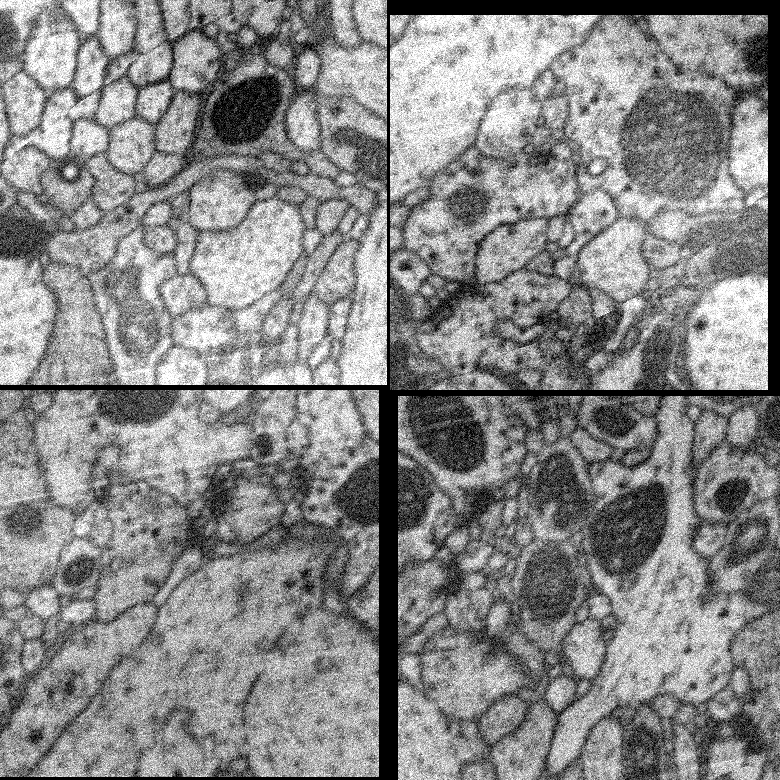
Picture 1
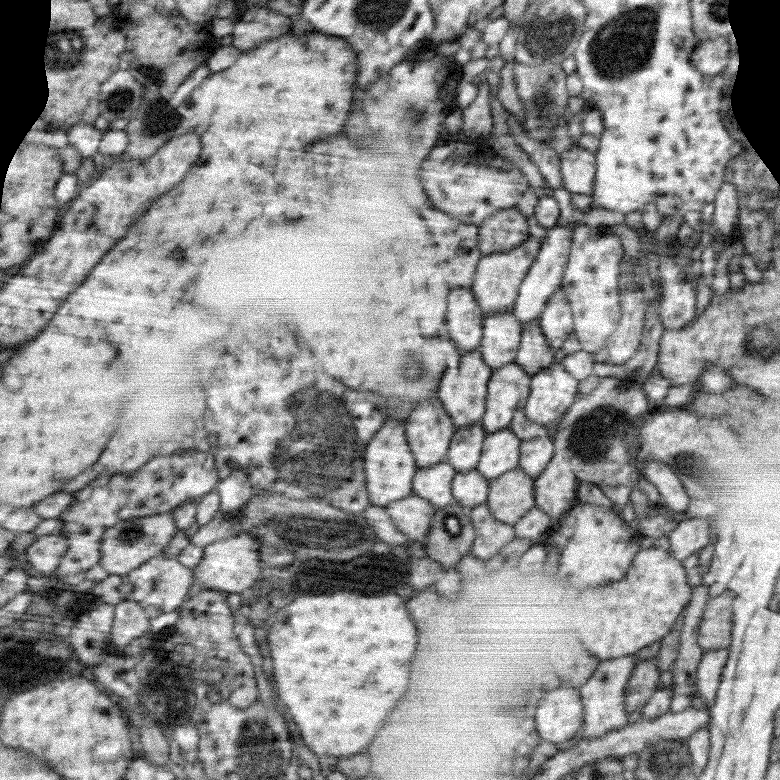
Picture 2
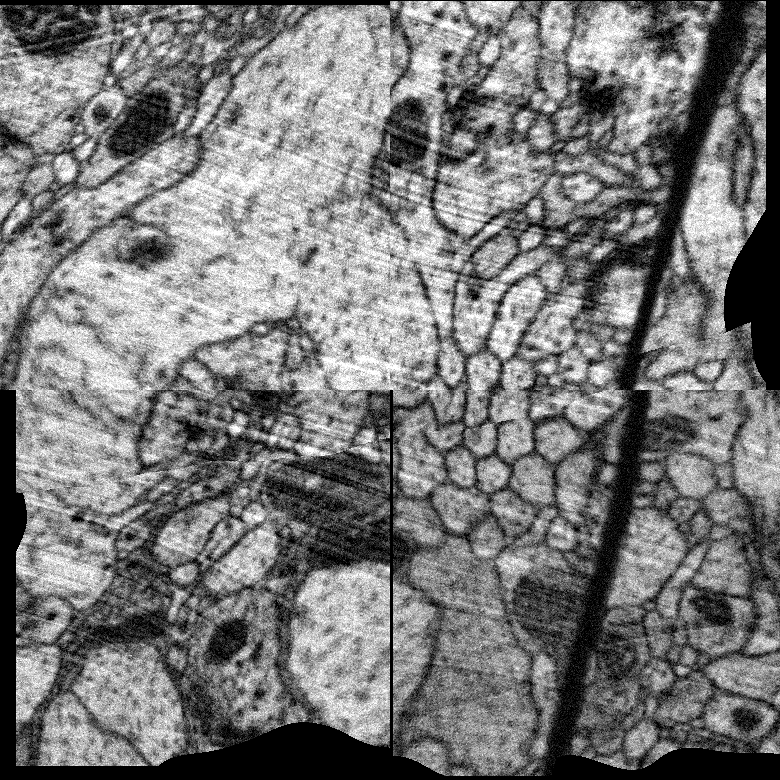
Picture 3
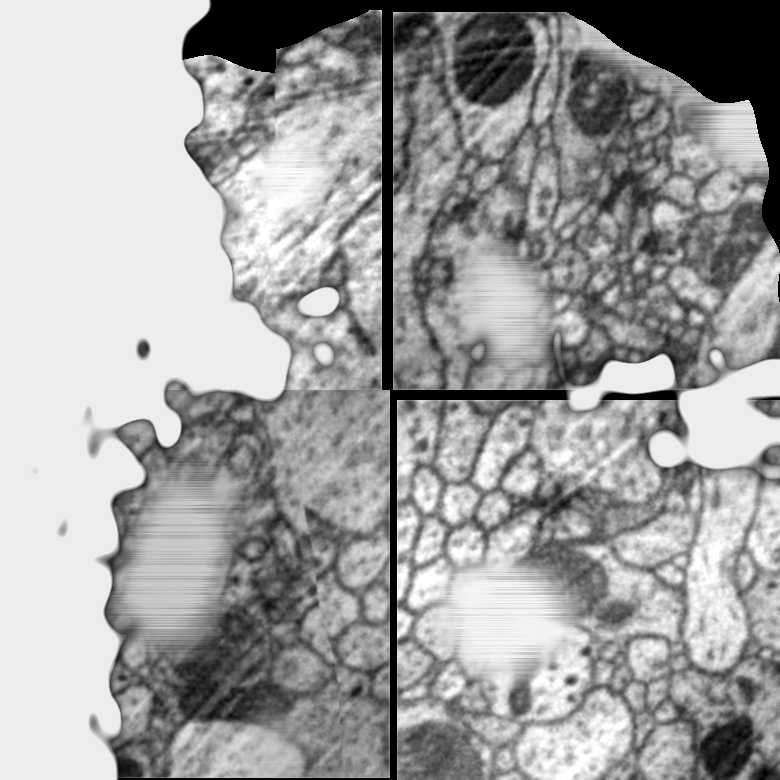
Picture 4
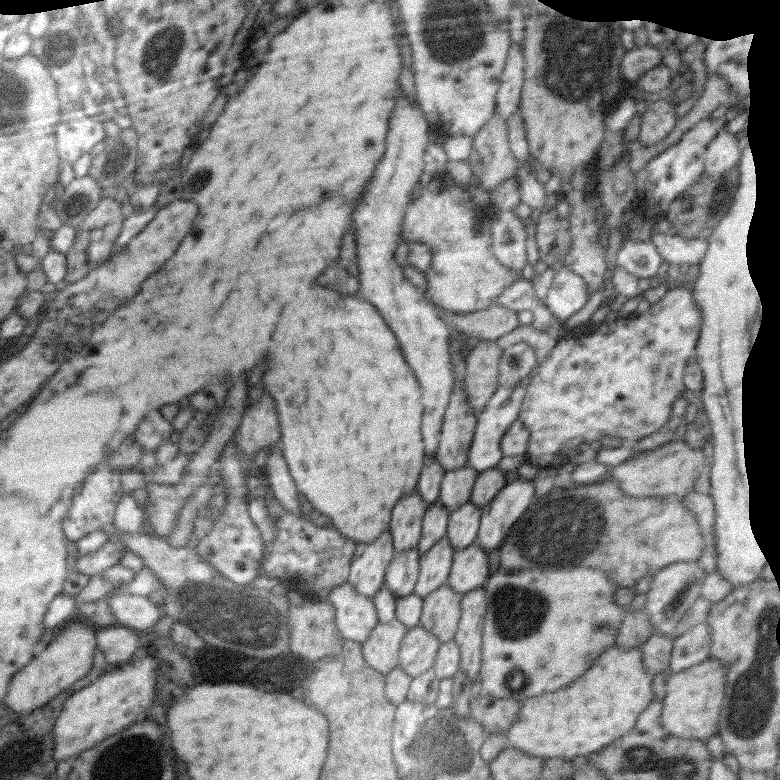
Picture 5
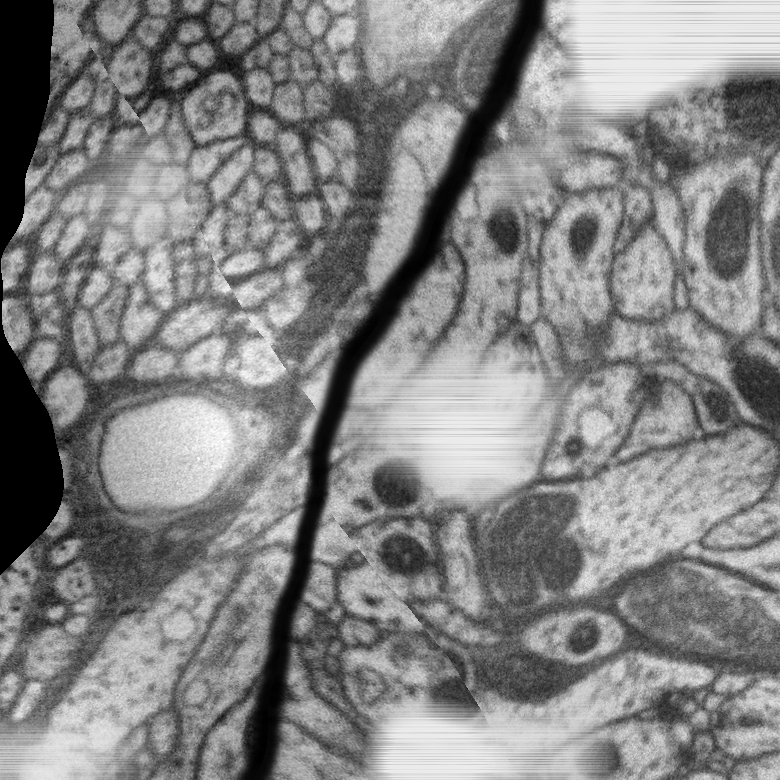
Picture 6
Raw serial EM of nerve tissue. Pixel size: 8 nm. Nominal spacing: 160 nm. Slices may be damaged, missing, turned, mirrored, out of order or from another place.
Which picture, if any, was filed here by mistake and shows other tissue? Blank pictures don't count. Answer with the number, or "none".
6

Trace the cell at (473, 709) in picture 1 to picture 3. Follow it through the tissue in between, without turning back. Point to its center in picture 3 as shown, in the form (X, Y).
(473, 193)

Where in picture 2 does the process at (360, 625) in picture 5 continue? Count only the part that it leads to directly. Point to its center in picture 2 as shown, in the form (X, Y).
(391, 465)

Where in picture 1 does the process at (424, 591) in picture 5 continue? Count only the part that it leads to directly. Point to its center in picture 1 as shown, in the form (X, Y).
(119, 104)

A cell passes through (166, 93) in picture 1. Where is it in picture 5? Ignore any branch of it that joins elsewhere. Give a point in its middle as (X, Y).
(468, 569)

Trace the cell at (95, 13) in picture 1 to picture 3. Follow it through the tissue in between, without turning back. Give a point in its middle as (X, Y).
(451, 366)

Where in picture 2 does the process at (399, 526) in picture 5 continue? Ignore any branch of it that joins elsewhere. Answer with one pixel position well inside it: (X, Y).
(464, 391)

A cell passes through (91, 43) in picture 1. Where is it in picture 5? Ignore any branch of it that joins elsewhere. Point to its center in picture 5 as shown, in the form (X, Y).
(434, 524)

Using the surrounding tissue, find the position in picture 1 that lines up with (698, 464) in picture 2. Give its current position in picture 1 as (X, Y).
(347, 137)

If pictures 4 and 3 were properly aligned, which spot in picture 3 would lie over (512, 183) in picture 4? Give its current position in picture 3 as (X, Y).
(519, 57)

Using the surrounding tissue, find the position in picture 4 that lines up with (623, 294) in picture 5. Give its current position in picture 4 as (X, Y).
(633, 333)

